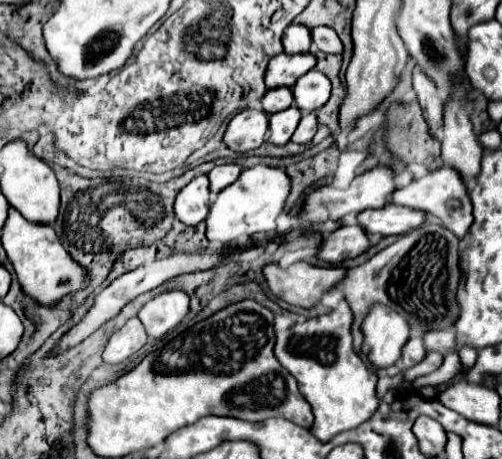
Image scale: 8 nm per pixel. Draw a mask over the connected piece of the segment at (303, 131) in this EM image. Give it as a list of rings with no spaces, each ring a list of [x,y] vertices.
[[[307,113],[307,115],[301,117],[301,123],[299,123],[297,131],[293,133],[291,141],[293,143],[305,143],[307,145],[313,139],[315,131],[317,131],[317,117],[313,113]]]

